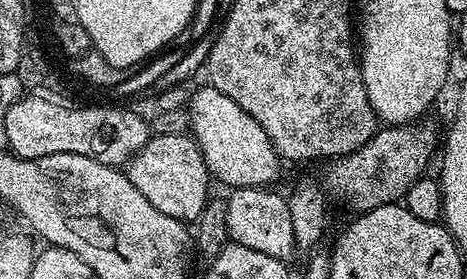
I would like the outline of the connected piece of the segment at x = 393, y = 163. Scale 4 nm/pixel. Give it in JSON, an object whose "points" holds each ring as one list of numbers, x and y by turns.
{"points":[[424,123,377,128,376,135,358,147,358,151,329,160,322,180,325,194,331,200,333,197,336,201,345,201,357,214,368,213,374,207,397,204,417,179,429,172,428,164,438,153,435,127,420,124]]}

